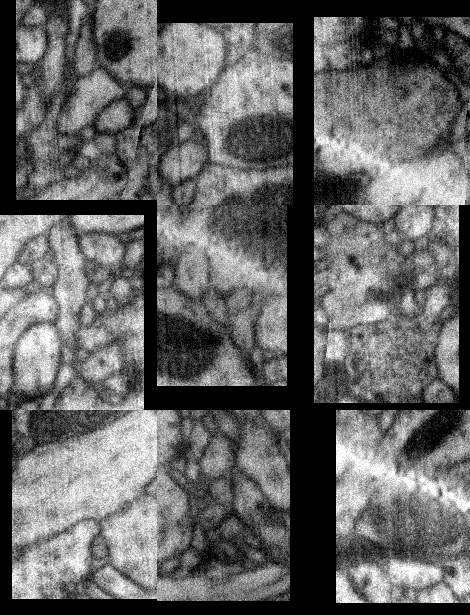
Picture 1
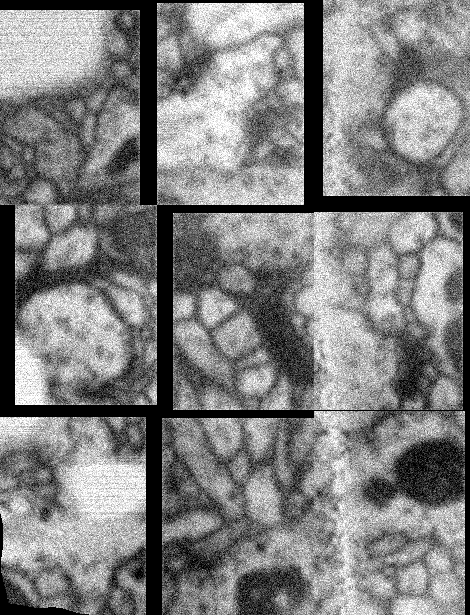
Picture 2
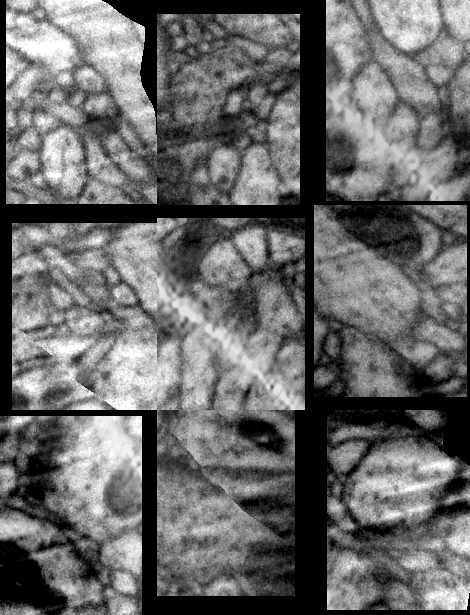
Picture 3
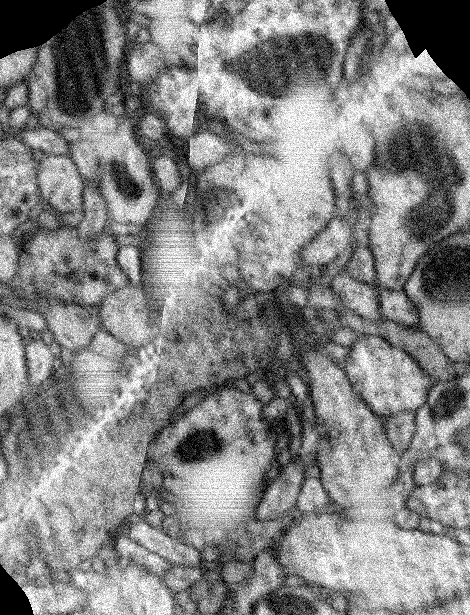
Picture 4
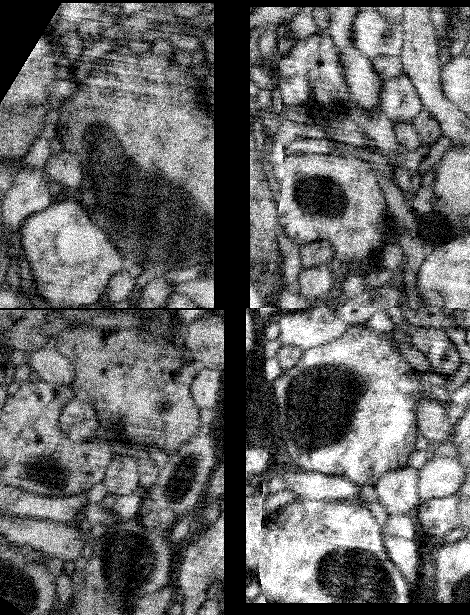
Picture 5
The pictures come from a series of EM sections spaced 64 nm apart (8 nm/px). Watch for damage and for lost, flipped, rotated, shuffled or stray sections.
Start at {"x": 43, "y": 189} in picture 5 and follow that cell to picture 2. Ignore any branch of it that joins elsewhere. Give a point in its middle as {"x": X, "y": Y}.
{"x": 24, "y": 228}

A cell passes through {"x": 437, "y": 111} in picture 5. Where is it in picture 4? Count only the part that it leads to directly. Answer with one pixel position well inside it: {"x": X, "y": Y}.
{"x": 457, "y": 403}

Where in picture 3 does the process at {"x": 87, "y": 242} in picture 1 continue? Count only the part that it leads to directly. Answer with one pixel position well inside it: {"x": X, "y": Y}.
{"x": 459, "y": 264}

